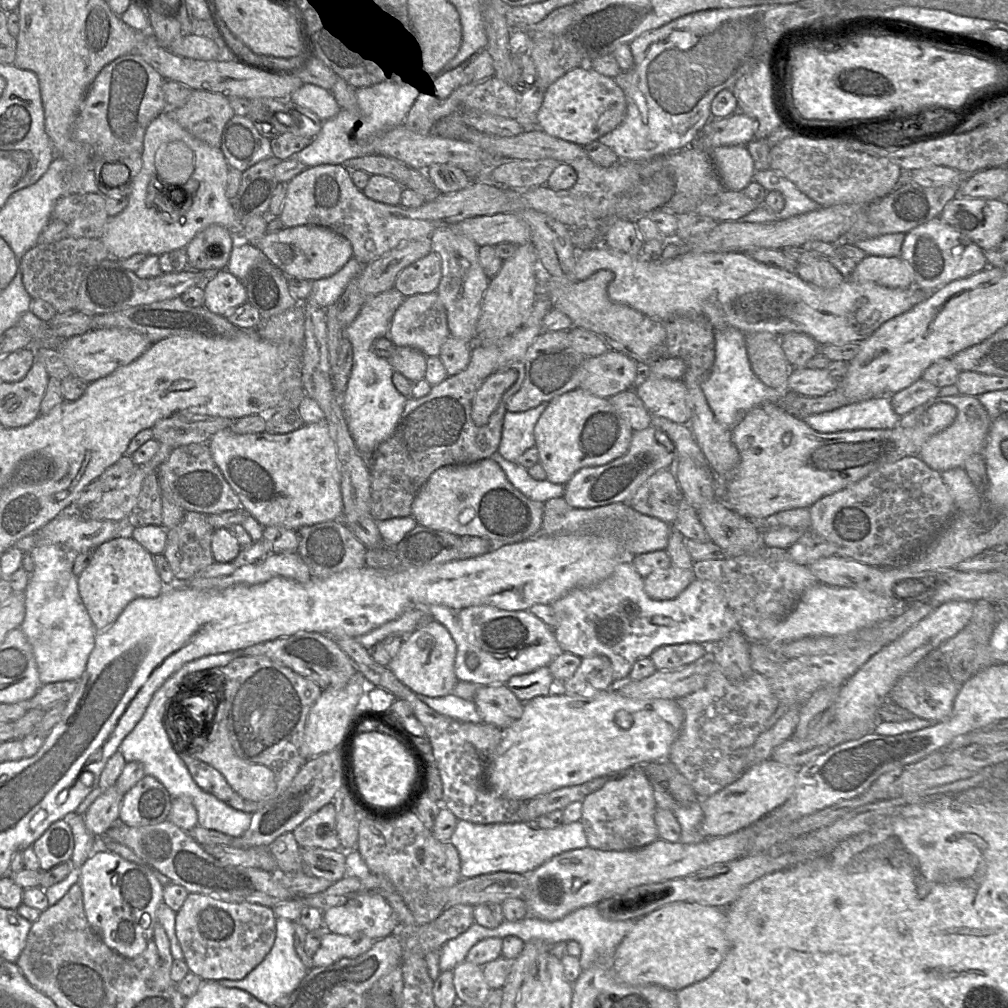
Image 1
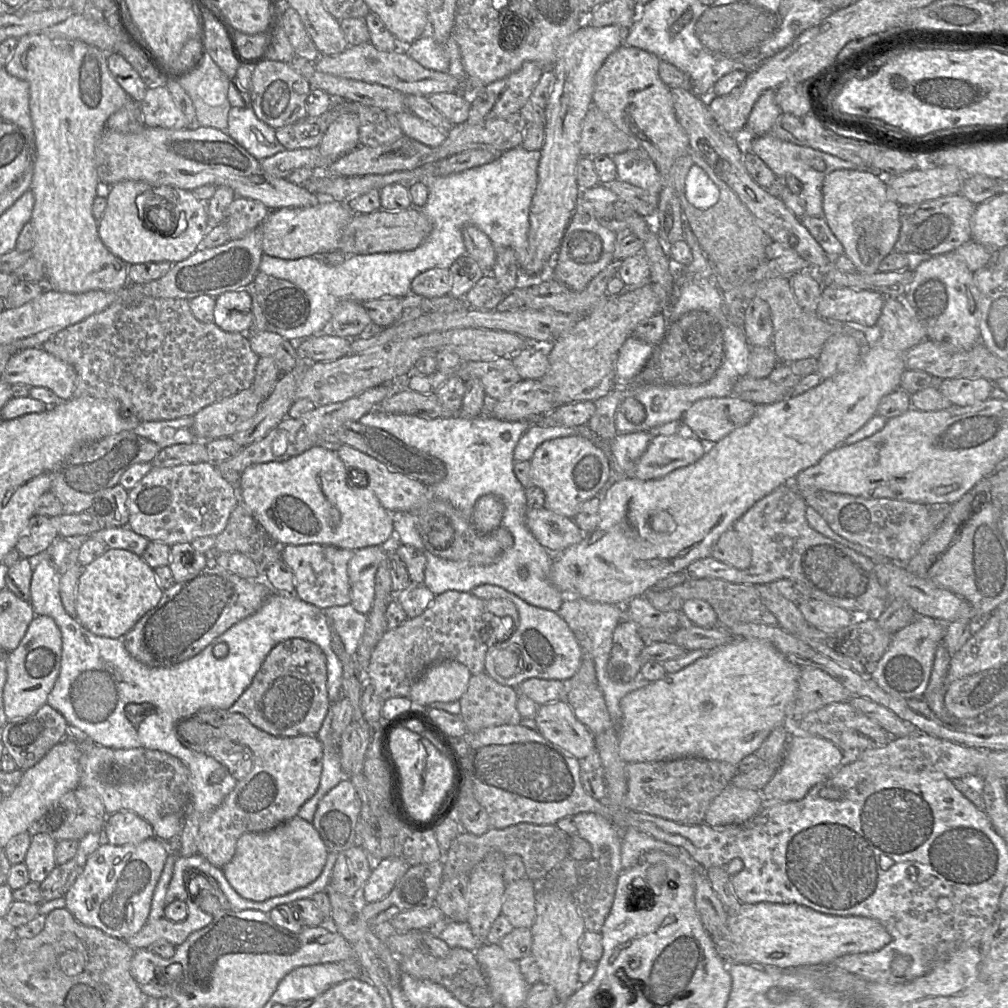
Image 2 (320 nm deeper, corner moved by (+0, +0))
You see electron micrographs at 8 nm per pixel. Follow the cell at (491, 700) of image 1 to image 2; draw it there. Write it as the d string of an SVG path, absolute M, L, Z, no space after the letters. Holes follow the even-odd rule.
M554 701L539 706L534 720L537 731L545 739L579 761L595 755L593 735L576 718L567 701Z

